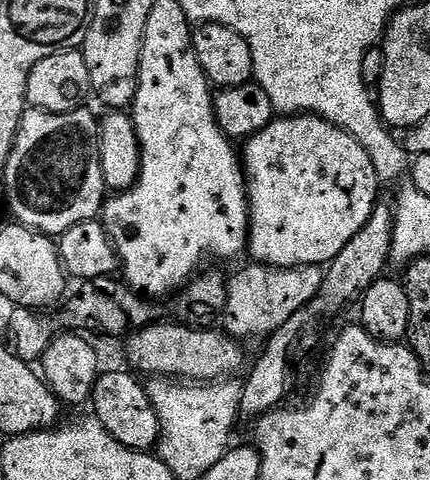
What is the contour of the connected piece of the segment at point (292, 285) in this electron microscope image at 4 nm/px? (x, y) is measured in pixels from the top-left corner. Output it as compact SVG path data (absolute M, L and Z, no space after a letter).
M252 266L251 275L230 276L227 284L227 303L222 326L236 340L259 339L271 335L293 313L303 310L317 294L317 274L313 267Z

